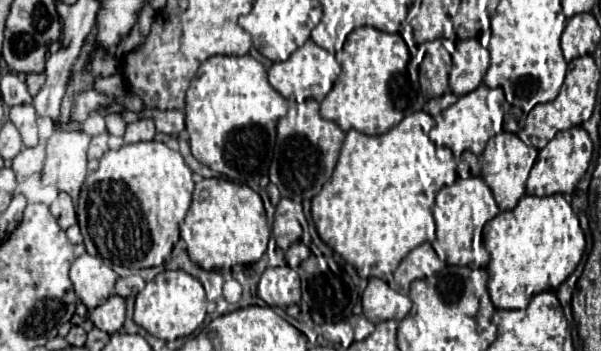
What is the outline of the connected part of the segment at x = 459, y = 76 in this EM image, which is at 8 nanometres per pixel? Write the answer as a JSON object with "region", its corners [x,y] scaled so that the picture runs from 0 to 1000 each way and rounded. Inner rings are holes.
{"region":[[[810,85],[802,94],[799,114],[782,108],[759,117],[759,151],[752,154],[749,199],[749,254],[759,276],[782,265],[802,236],[815,188],[815,157],[809,140],[815,111],[817,85]]]}

